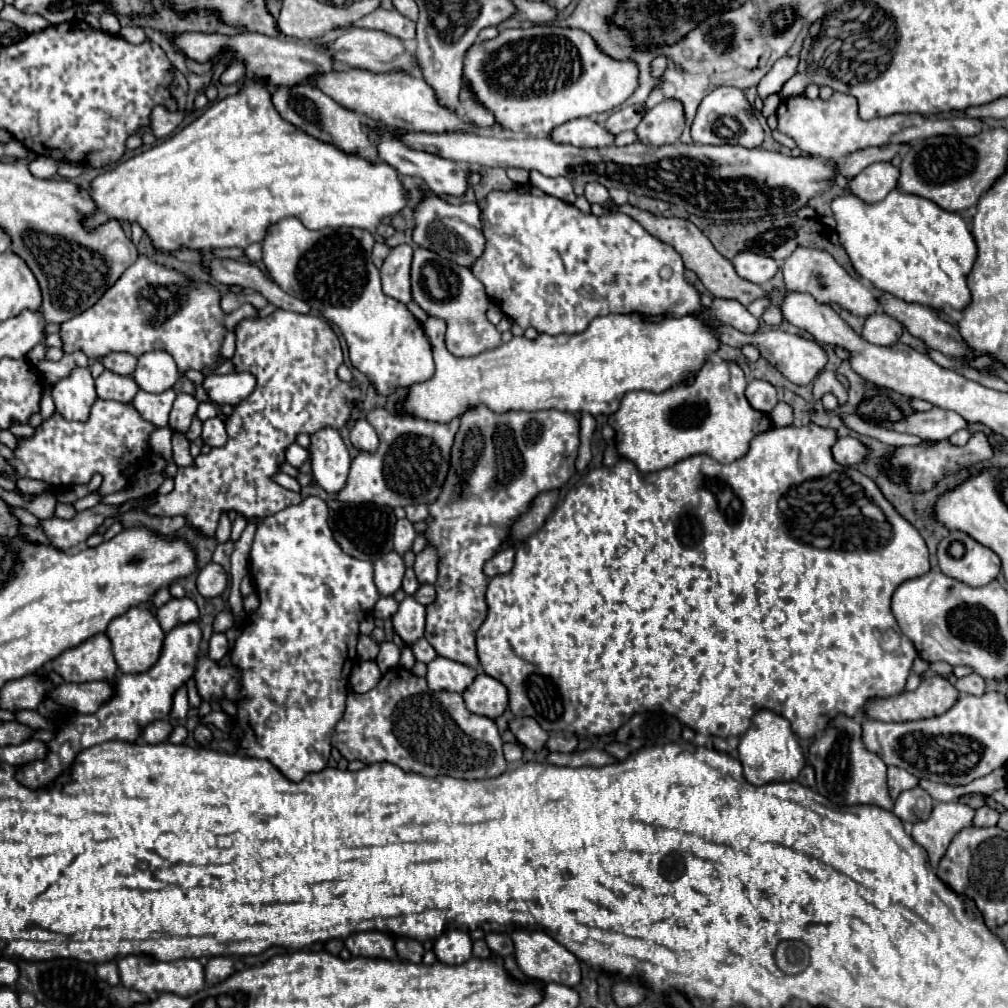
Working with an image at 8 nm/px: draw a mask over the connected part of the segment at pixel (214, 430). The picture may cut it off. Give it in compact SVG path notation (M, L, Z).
M219 417L207 419L203 423L203 443L209 447L223 447L227 443L227 433L225 433L225 425Z

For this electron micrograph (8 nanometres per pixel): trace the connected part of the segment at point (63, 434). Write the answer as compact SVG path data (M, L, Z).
M97 399L93 403L91 417L85 423L67 421L59 413L43 421L43 425L35 429L33 439L21 441L21 447L15 449L15 459L9 463L15 467L19 477L41 479L63 487L87 483L95 473L101 473L103 483L99 493L109 495L127 487L129 481L123 475L123 469L147 457L147 439L153 429L155 427L143 421L133 405Z

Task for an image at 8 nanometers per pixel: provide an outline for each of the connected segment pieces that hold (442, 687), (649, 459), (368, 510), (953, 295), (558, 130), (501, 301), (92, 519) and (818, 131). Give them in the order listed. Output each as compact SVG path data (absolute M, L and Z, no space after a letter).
M435 657L427 665L427 681L433 691L463 693L475 681L475 675L477 671L473 667L445 657Z
M709 359L693 375L693 383L685 383L685 381L675 383L675 387L669 387L663 393L629 391L623 397L621 407L607 421L615 429L615 449L621 457L631 459L641 473L653 473L653 471L671 467L677 461L687 459L691 455L699 455L699 453L705 453L719 463L731 463L747 453L749 441L755 435L773 427L767 413L755 411L749 405L749 401L743 395L745 387L747 387L747 381L745 381L745 375L737 363Z
M329 499L329 527L333 531L335 541L343 547L345 553L349 553L355 559L375 561L379 555L393 549L393 531L397 517L393 515L391 507L379 507L373 503L363 505L345 505L337 499Z
M895 189L875 205L865 205L855 195L837 197L831 203L833 215L837 219L837 235L839 243L849 253L851 265L855 267L861 279L867 279L877 291L895 295L907 303L923 303L931 309L943 309L949 305L951 309L963 311L971 303L971 293L967 287L967 275L977 257L977 245L967 229L961 215L941 209L929 199L909 193L897 193Z
M573 119L567 121L559 127L555 127L555 131L549 133L549 139L555 139L555 143L571 143L573 147L607 147L613 143L615 135L607 133L599 123L595 123L593 119Z
M491 191L481 203L481 221L487 247L471 267L473 275L485 285L491 301L509 315L521 329L535 327L539 333L581 333L595 317L639 311L645 319L659 321L655 315L695 315L701 317L705 307L701 295L685 281L681 255L649 235L635 219L625 213L603 217L583 215L575 205L557 197L519 195L515 191Z
M99 503L87 511L81 511L75 515L75 519L71 521L63 521L59 517L53 519L45 519L41 521L45 535L49 537L49 541L59 547L59 549L71 549L77 547L81 543L87 541L87 537L107 519L107 517L115 517L119 511L119 505L105 505Z
M833 93L831 99L807 99L807 97L793 97L783 99L779 109L779 131L787 133L795 139L797 147L813 157L823 159L845 159L847 155L873 147L873 145L887 145L887 143L907 143L915 141L919 137L931 137L931 135L977 135L983 129L981 119L965 119L965 117L949 117L949 119L925 119L917 113L905 113L905 115L889 115L879 117L871 121L863 121L857 115L857 101L851 95Z

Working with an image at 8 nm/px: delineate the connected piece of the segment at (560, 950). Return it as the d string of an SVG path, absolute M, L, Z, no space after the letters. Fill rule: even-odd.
M523 929L523 931L513 933L513 941L515 941L515 961L527 977L541 979L541 981L547 981L547 983L553 981L553 983L567 985L567 987L575 987L581 981L579 959L571 951L567 951L561 943L551 939L547 933Z

